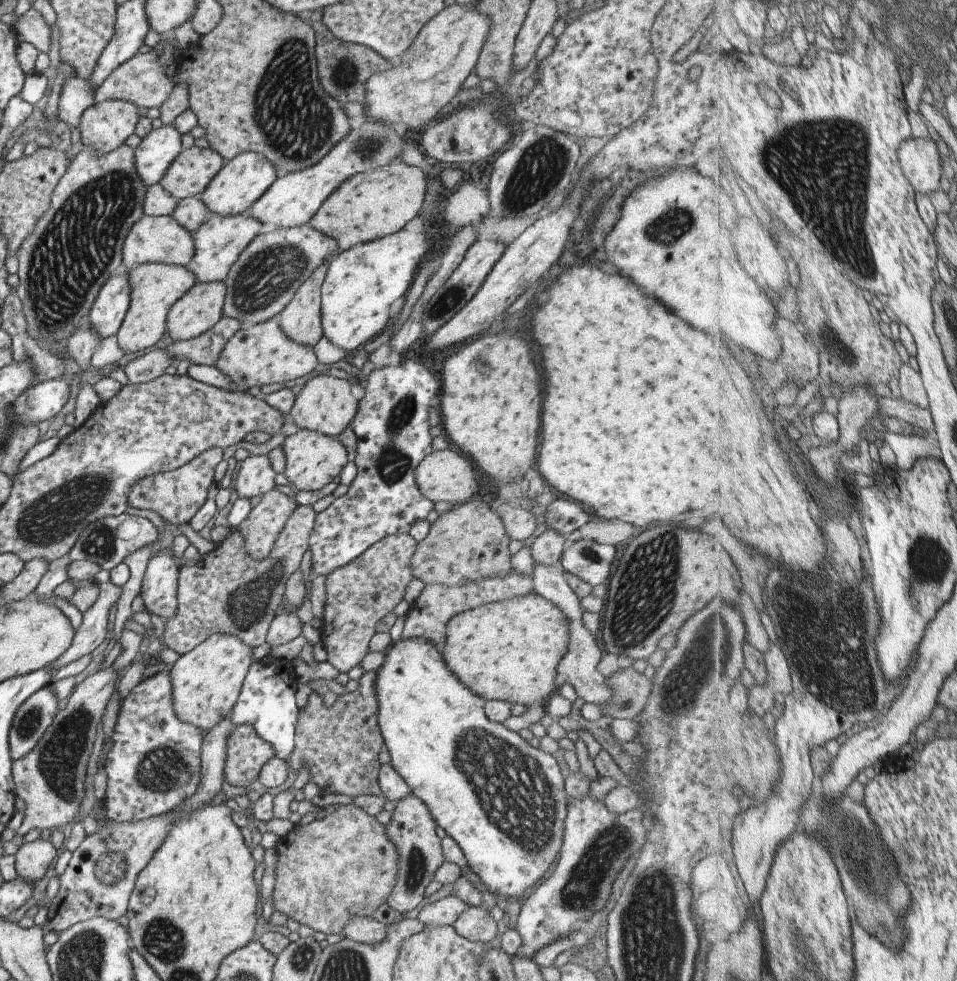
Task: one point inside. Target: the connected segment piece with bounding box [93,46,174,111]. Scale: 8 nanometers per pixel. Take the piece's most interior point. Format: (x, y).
(141, 80)

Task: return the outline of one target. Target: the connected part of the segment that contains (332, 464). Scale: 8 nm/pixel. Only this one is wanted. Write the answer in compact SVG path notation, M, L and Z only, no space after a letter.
M298 429L292 436L287 436L282 445L286 458L286 476L290 488L295 491L317 491L326 484L338 480L342 468L349 464L348 452L337 437L324 436L321 432Z

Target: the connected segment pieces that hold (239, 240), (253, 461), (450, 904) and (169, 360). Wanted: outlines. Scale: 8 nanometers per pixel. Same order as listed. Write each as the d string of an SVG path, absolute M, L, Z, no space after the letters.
M243 212L234 216L218 216L211 214L200 225L198 230L192 232L194 237L194 256L190 264L186 266L197 282L206 284L209 282L225 282L230 267L238 260L238 256L246 250L256 236L264 230L260 220L254 220L250 214Z
M268 453L262 456L249 456L242 462L235 481L234 492L238 498L262 496L274 488L274 472Z
M449 896L436 900L436 902L425 902L414 913L414 916L422 924L435 926L453 926L455 919L468 908L469 905L455 896Z
M153 349L148 354L130 361L124 367L127 382L144 384L162 376L164 370L176 361L174 356L168 356L165 349Z

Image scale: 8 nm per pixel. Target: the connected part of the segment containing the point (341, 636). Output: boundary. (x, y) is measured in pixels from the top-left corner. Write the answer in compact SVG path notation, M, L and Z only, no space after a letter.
M408 533L389 535L328 576L321 642L327 661L339 672L348 673L364 660L369 652L368 644L376 633L376 624L403 600L406 588L412 582L410 560L416 544Z

